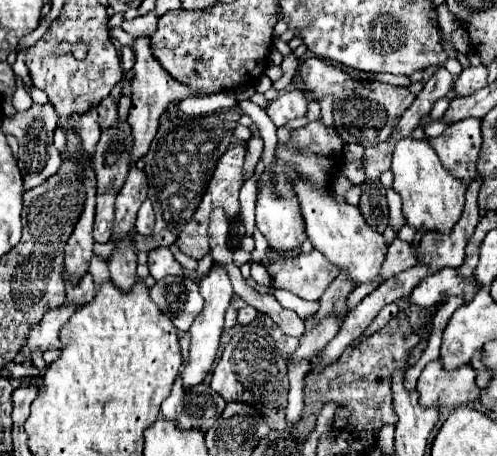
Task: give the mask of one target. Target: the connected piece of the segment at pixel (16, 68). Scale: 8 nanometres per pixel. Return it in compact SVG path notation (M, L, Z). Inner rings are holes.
M21 50L17 53L17 59L12 65L13 71L16 75L20 76L24 82L24 87L27 89L33 85L29 70L25 64L26 50Z

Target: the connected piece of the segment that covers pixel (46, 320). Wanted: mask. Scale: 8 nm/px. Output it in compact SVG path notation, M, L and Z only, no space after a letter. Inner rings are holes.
M59 305L55 309L49 309L47 315L43 315L43 319L31 327L31 335L27 339L27 343L23 345L23 353L33 355L35 349L61 349L61 341L59 341L59 331L65 327L65 323L69 321L69 317L77 311L79 305Z

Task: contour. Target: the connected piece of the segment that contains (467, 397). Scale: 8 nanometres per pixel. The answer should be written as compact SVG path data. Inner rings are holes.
M441 359L425 365L419 375L417 391L421 395L421 405L469 405L479 399L479 387L475 383L477 371L471 365L461 365L453 371L443 371Z

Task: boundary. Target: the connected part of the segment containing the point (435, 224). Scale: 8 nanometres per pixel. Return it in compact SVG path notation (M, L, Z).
M399 139L399 143L395 145L395 153L393 153L393 165L391 165L393 173L395 173L395 181L393 181L393 189L401 195L403 201L403 215L409 227L413 227L415 231L435 231L441 235L451 233L453 225L457 223L457 219L463 213L463 203L465 203L465 187L463 183L459 183L459 179L455 179L449 171L443 169L443 165L439 163L439 157L435 155L435 151L431 149L427 139Z

